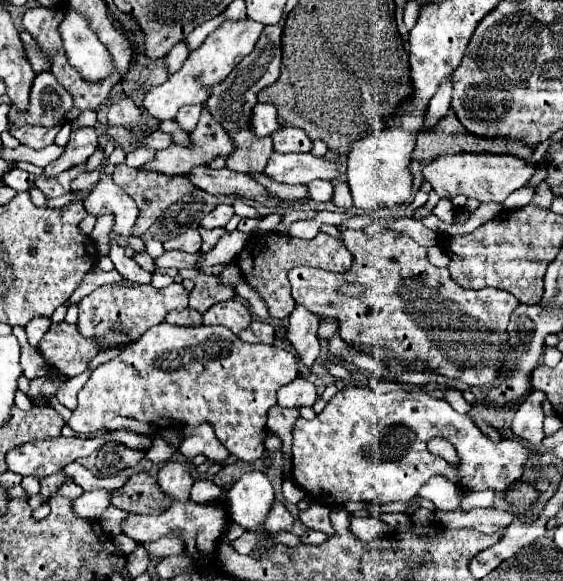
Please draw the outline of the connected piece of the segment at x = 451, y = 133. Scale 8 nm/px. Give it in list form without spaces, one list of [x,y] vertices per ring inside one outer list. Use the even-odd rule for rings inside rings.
[[[449,111],[435,127],[427,129],[423,127],[421,133],[417,135],[417,141],[415,141],[415,149],[411,153],[411,161],[419,161],[419,163],[427,163],[427,161],[433,161],[441,155],[451,155],[451,153],[497,153],[497,155],[513,155],[513,157],[521,157],[521,159],[529,159],[533,155],[533,147],[521,143],[521,141],[509,141],[509,139],[481,139],[481,137],[473,137],[469,135],[461,123],[457,121],[455,113]]]

